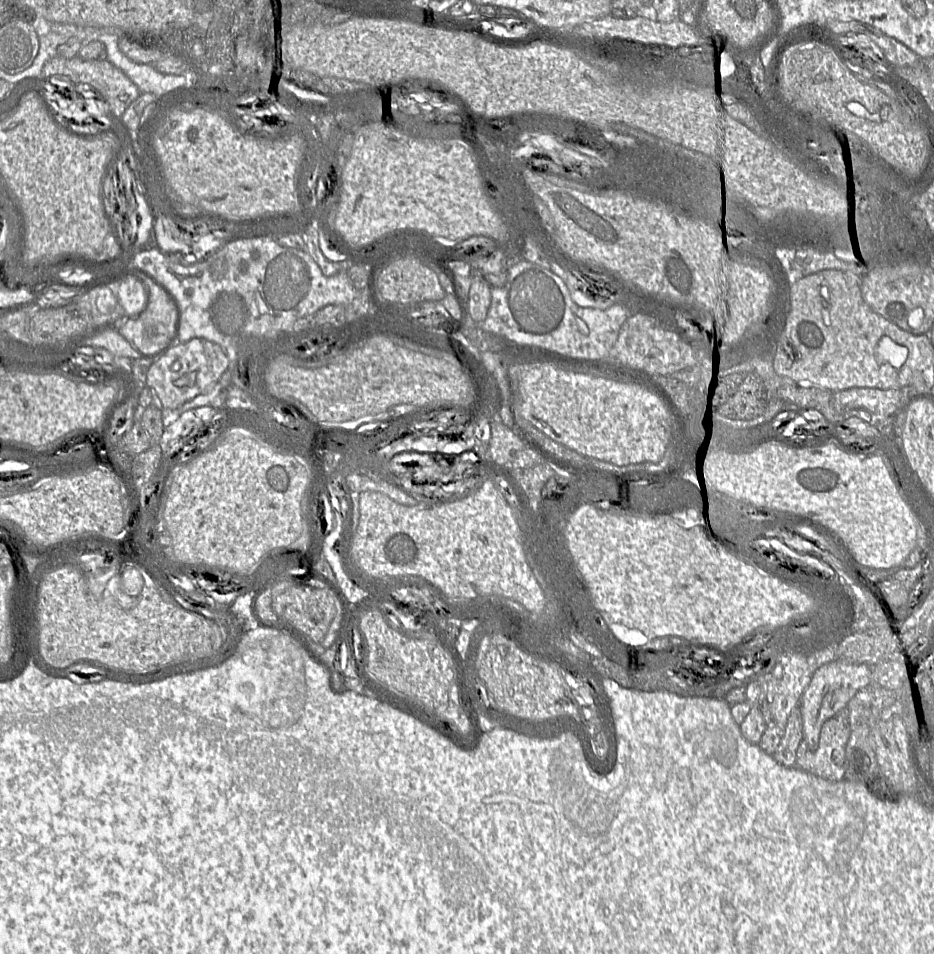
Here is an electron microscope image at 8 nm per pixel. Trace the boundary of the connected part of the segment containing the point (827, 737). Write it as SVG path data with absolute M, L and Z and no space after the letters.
M846 707L845 712L837 713L822 725L815 750L810 750L806 741L801 740L793 767L830 781L844 779L845 753L849 737L850 725Z

